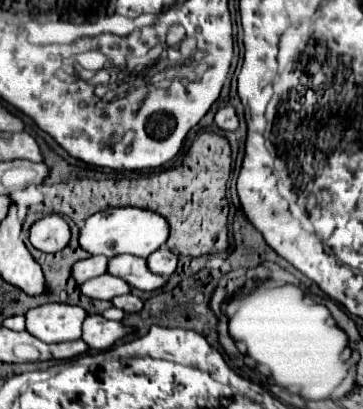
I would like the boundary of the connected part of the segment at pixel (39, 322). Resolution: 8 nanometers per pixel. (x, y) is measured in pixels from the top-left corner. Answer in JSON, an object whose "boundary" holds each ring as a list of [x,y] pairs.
{"boundary":[[[47,303],[25,313],[25,329],[45,343],[63,343],[81,339],[85,311],[73,305]]]}

